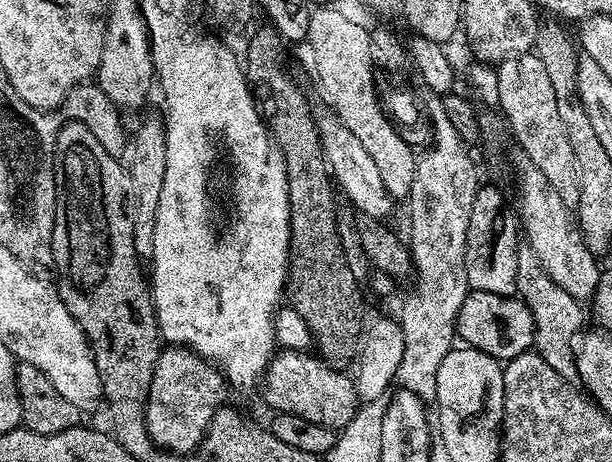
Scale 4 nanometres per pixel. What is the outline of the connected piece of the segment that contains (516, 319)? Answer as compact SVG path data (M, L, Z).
M471 290L456 319L456 334L467 347L499 360L507 360L529 351L534 345L534 317L517 296Z

